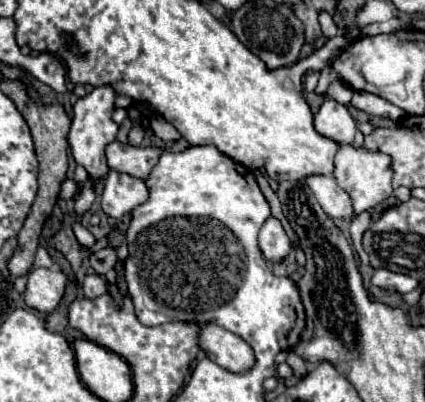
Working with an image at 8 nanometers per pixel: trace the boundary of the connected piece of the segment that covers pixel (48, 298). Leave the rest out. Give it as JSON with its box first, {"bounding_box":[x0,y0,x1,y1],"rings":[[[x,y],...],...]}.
{"bounding_box":[25,268,67,314],"rings":[[[35,268],[29,272],[25,304],[43,314],[51,314],[63,298],[65,284],[67,284],[67,276],[61,270]]]}

